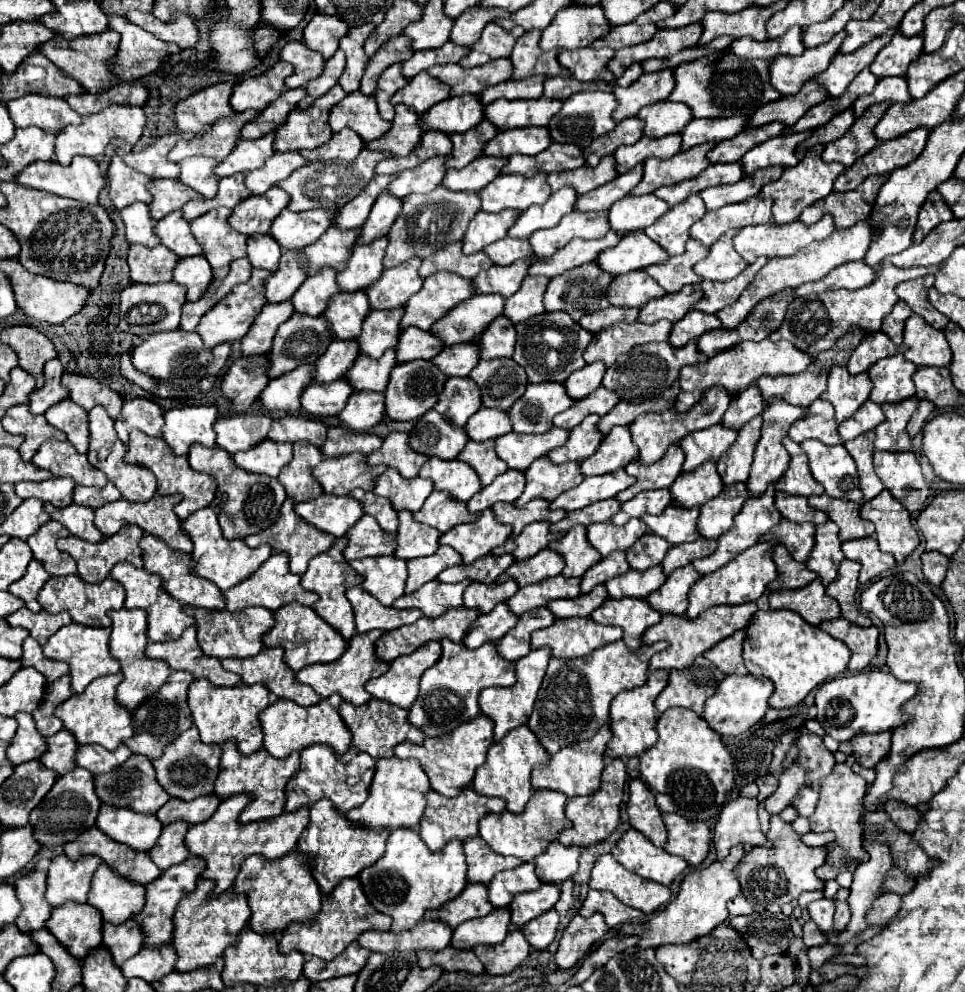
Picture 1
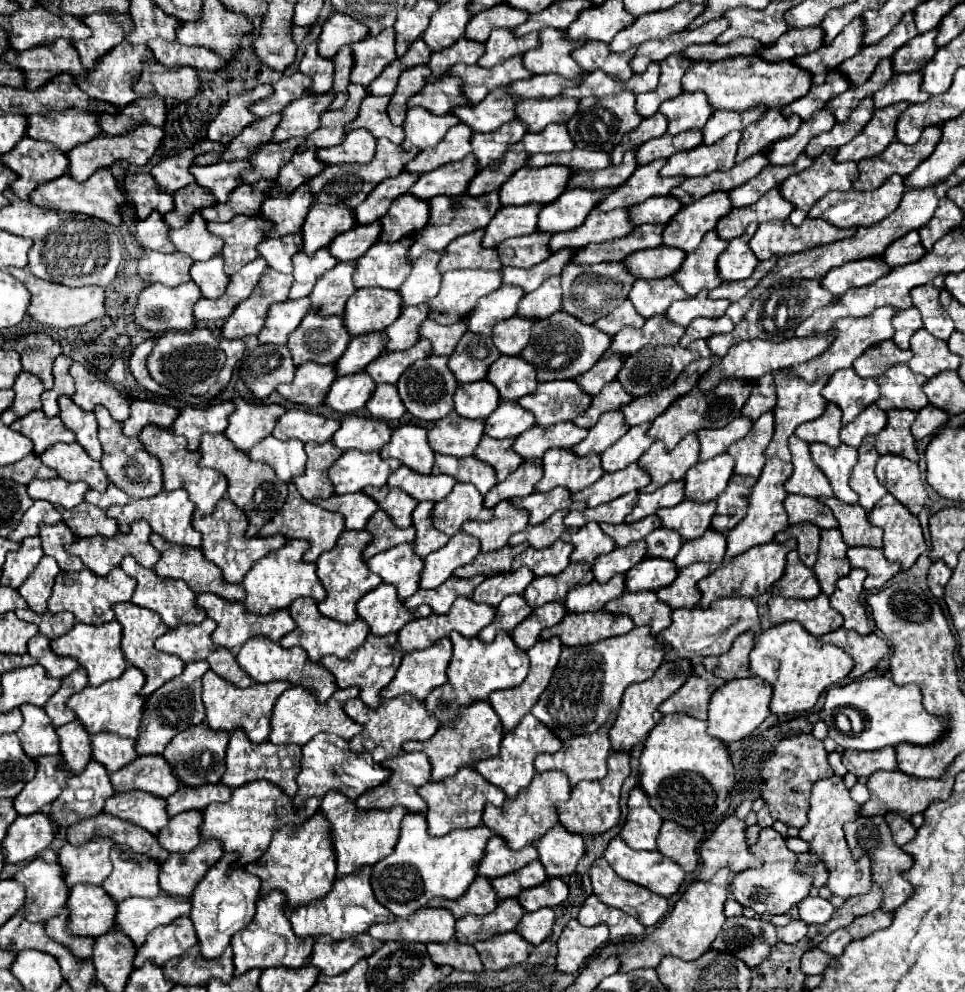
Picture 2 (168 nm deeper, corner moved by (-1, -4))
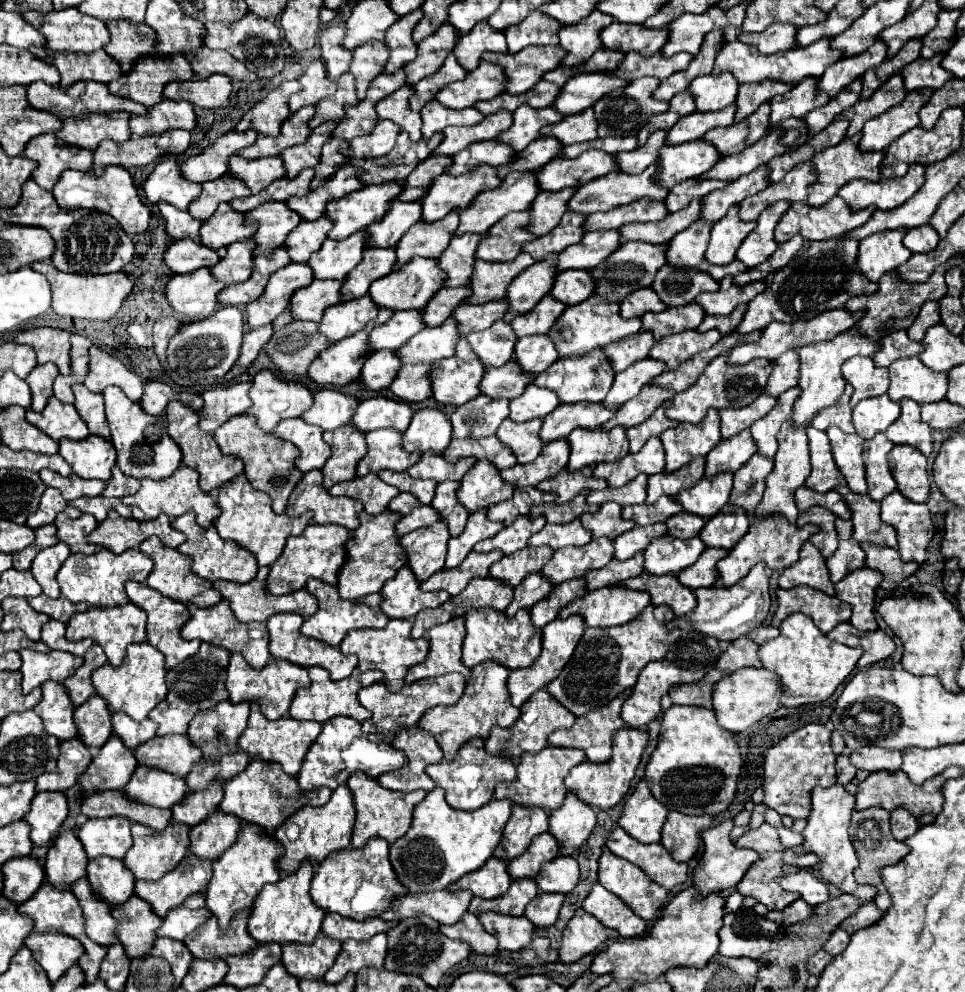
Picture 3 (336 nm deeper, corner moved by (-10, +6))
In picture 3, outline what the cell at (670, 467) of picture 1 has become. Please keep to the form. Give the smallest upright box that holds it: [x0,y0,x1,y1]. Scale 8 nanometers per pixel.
[662,410,720,472]

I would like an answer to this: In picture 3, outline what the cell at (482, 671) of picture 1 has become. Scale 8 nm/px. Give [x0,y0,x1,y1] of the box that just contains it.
[462,608,542,670]

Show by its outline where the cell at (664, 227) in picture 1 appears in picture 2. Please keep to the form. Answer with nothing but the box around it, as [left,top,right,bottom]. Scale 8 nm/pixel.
[663,190,733,252]

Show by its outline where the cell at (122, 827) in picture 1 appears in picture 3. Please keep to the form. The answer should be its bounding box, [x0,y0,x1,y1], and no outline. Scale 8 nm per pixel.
[124,768,186,808]

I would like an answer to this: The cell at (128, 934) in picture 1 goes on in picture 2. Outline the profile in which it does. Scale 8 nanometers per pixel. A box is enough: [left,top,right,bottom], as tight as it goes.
[115,892,191,948]

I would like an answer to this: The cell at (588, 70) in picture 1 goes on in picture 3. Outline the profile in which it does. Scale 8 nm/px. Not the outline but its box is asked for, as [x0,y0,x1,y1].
[600,22,668,56]

